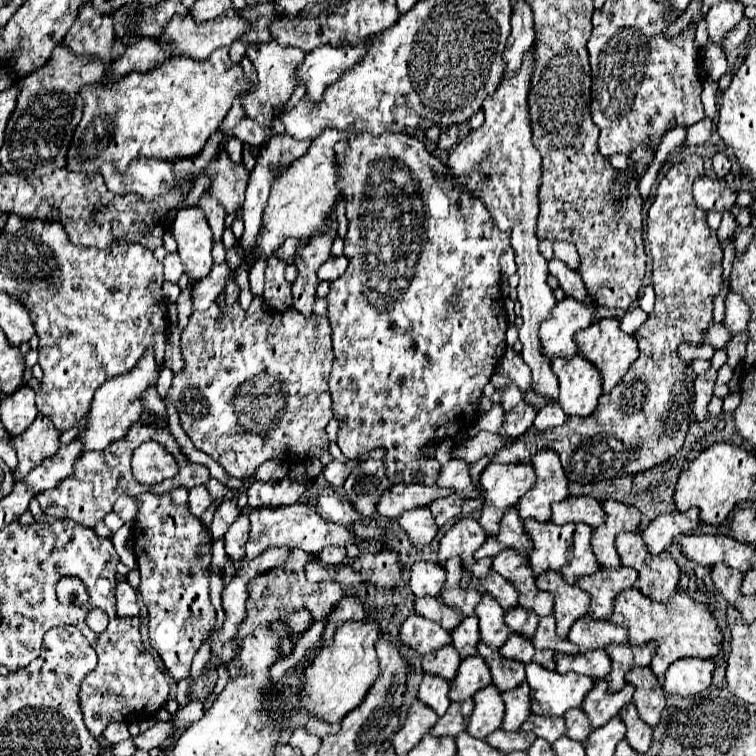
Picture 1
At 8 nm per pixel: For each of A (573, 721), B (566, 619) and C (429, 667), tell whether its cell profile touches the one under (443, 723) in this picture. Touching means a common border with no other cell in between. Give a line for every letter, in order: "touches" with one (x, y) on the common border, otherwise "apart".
A: apart
B: apart
C: apart

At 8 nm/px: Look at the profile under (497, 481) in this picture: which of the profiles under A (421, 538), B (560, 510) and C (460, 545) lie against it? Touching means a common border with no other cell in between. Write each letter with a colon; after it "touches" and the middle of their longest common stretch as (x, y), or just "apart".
A: apart
B: apart
C: touches (482, 528)

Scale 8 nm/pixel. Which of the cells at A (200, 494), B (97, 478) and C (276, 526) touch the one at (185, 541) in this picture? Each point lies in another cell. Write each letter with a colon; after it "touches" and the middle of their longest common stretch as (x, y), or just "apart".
A: touches (189, 508)
B: touches (162, 493)
C: apart

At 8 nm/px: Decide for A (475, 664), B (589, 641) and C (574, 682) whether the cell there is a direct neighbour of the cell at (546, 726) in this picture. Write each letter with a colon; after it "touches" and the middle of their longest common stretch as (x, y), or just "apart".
A: apart
B: apart
C: touches (546, 716)

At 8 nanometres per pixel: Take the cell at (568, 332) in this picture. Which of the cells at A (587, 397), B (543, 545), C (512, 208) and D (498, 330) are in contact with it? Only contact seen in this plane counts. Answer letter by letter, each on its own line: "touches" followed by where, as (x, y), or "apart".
A: touches (564, 359)
B: apart
C: touches (538, 335)
D: apart

